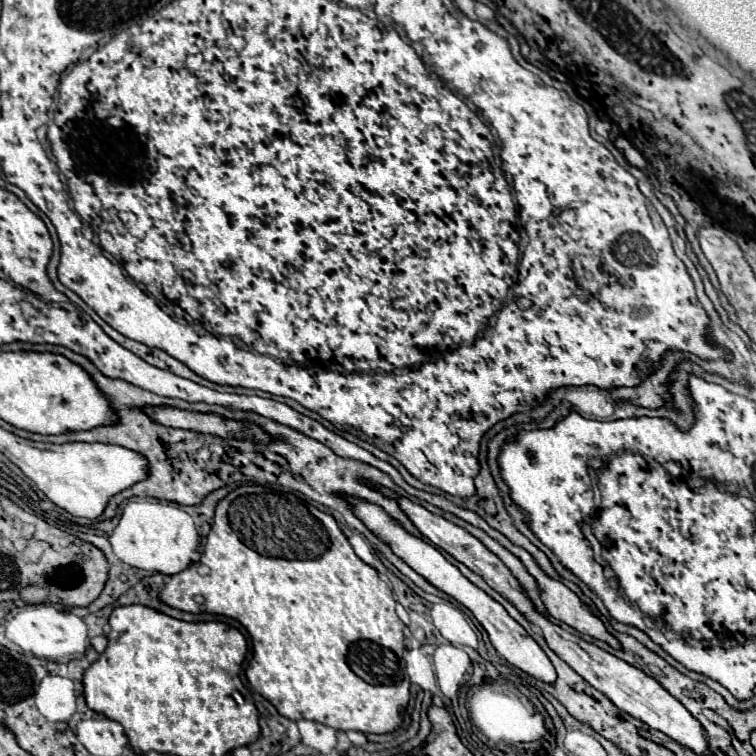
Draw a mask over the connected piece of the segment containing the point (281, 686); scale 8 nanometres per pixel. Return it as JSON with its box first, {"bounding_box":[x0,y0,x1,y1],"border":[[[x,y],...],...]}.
{"bounding_box":[160,484,410,734],"border":[[[244,484],[234,488],[224,500],[218,502],[214,524],[206,536],[204,552],[199,562],[192,563],[186,570],[166,578],[164,588],[160,590],[160,600],[176,610],[184,612],[210,612],[210,614],[222,614],[228,618],[238,620],[250,634],[254,656],[246,668],[246,678],[250,686],[264,696],[282,716],[290,720],[314,720],[322,722],[336,730],[360,730],[364,734],[386,734],[394,732],[402,724],[402,712],[410,700],[410,680],[404,674],[404,660],[402,660],[402,638],[404,638],[404,622],[396,614],[396,602],[392,596],[392,590],[386,582],[378,578],[378,572],[364,564],[352,550],[346,536],[340,532],[336,520],[312,504],[306,504],[302,498],[296,498],[292,492],[284,492],[280,488],[272,486],[260,486],[260,484]]]}

